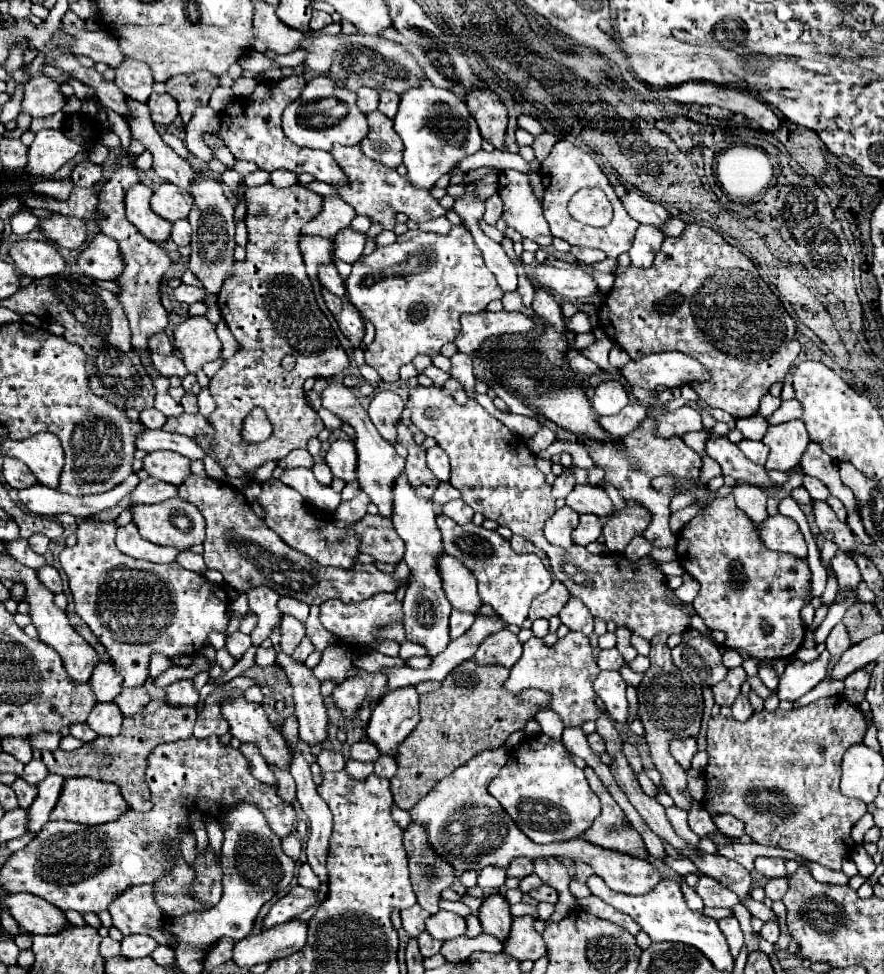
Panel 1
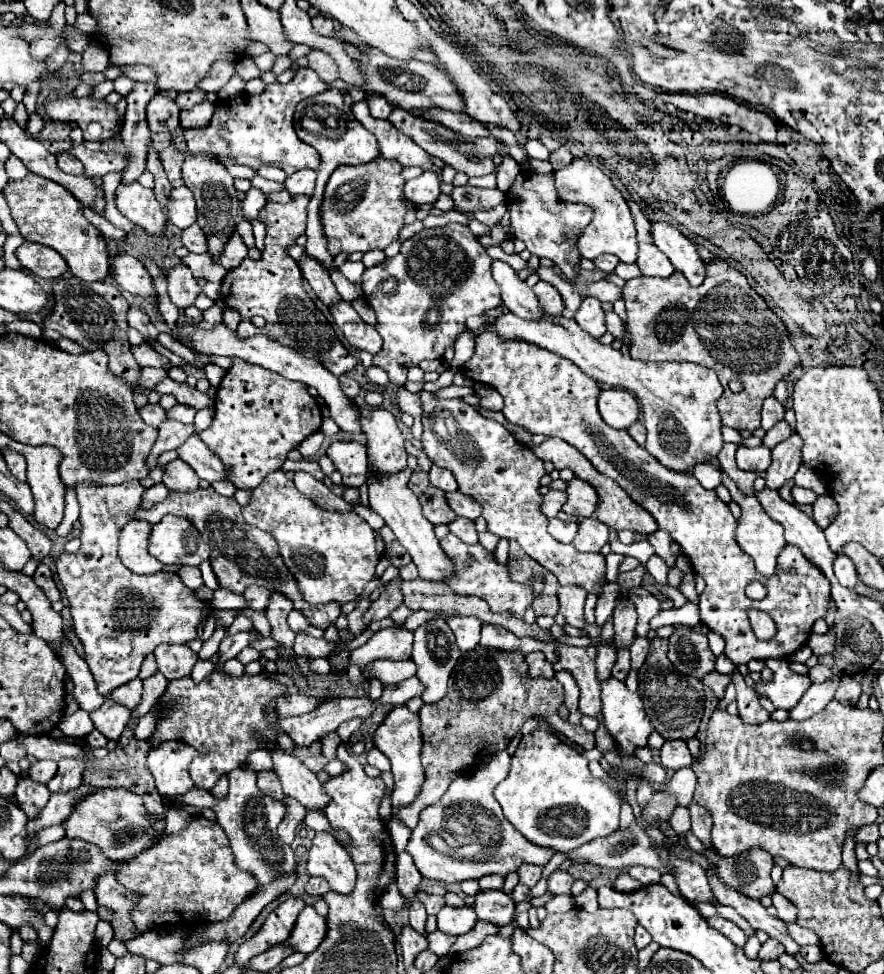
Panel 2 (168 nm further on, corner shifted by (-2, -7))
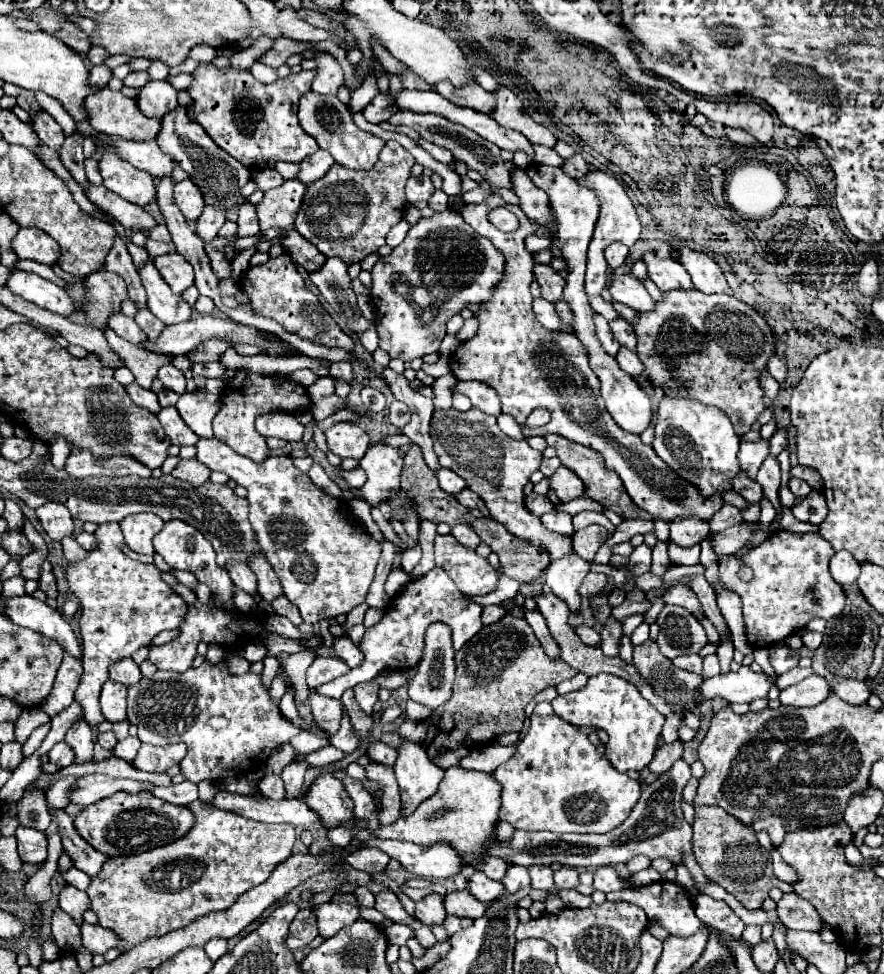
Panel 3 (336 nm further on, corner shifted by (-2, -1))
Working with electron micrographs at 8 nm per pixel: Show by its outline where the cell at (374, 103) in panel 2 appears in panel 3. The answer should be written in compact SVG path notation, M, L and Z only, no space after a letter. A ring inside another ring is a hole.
M379 92L363 110L363 116L367 118L367 122L373 124L381 124L387 122L395 112L399 110L399 106L395 106L395 102L391 102L391 98L385 92Z

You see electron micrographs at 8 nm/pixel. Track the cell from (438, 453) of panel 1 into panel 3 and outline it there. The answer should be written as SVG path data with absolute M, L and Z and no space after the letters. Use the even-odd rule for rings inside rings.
M441 468L437 472L437 478L439 478L439 484L441 488L447 492L447 494L459 494L461 490L467 488L467 482L463 482L463 478L459 478L455 472L447 470L447 468Z

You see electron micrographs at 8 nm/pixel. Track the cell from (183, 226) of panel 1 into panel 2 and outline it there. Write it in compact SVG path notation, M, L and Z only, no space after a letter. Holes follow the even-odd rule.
M191 224L189 228L183 230L181 242L183 242L183 246L185 246L189 252L193 252L193 254L205 254L205 252L207 252L205 234L201 232L201 228L199 228L197 224Z

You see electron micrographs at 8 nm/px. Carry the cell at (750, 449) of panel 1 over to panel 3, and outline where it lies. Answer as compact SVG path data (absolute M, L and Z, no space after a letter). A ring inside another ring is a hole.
M759 440L759 442L741 442L741 450L737 454L741 468L747 472L751 480L755 480L757 470L761 468L763 460L769 456L769 442Z

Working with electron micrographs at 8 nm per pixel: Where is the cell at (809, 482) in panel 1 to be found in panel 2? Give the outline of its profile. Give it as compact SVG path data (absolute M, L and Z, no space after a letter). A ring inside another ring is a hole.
M793 488L793 498L797 504L813 504L817 500L817 494L807 488Z

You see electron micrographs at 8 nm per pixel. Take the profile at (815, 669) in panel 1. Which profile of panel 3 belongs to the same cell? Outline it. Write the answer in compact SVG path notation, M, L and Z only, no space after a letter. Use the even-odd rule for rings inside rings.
M741 666L739 672L727 672L717 674L713 678L705 678L693 700L697 704L703 704L705 700L713 700L719 696L727 702L753 702L757 698L767 698L771 686L773 684L763 672L755 674L751 668Z

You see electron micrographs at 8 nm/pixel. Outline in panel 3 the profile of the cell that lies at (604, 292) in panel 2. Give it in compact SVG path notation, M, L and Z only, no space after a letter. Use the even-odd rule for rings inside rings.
M633 274L615 276L613 282L609 284L609 292L611 292L613 300L617 300L617 302L621 302L637 312L655 310L655 300L649 296L643 282L639 278L635 278Z

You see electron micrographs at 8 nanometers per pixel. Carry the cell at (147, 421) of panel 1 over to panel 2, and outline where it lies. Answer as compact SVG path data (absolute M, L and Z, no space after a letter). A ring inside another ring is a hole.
M147 404L147 406L143 406L143 408L139 410L139 414L141 414L143 422L149 424L149 426L153 426L153 428L157 428L157 426L167 418L167 416L165 416L165 410L163 410L159 404Z

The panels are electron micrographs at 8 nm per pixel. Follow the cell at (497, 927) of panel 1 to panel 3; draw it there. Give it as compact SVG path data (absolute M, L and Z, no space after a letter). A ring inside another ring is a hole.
M475 870L473 874L469 874L469 878L467 878L467 888L469 888L469 892L471 892L475 898L479 898L483 904L493 902L495 898L499 898L499 894L505 892L505 888L503 888L501 882L487 878L481 870Z

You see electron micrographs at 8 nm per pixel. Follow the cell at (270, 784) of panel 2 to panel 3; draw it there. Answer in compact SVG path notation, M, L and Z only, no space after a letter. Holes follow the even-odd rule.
M263 776L259 780L259 788L261 788L261 794L271 798L271 800L283 800L285 798L285 786L283 786L281 776Z

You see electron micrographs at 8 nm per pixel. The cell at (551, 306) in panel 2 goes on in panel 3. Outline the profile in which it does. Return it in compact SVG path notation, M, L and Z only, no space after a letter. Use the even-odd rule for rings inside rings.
M535 264L533 268L533 274L535 274L535 280L539 282L541 286L541 296L547 300L547 302L557 302L563 294L563 288L565 288L565 278L559 276L559 272L555 272L551 266L547 264Z

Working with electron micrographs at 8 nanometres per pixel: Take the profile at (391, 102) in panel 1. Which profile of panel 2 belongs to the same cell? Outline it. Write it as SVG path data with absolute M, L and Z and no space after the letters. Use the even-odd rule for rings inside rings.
M393 108L391 116L389 116L389 122L391 122L395 128L399 128L403 134L407 134L411 140L415 140L415 144L419 144L427 154L431 154L431 156L443 160L445 164L453 166L455 170L465 172L467 176L485 176L485 174L493 172L495 166L493 166L493 160L491 160L491 158L493 158L495 154L499 154L503 146L507 146L501 138L499 138L499 142L493 140L493 138L467 140L465 136L459 136L459 134L447 130L445 126L439 126L439 124L435 124L435 122L427 122L427 120L423 120L421 116L411 114L411 112L407 112L407 110L399 110L399 108Z

